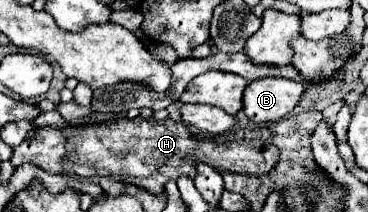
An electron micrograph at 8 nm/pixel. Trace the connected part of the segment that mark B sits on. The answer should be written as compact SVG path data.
M264 77L246 85L242 111L254 123L284 119L300 101L304 85L284 77Z

